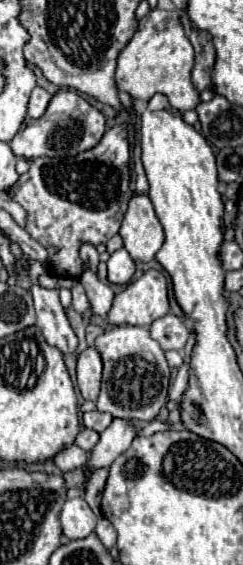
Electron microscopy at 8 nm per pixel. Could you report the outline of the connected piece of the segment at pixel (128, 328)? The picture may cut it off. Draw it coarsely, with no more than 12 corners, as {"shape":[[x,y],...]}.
{"shape":[[148,329],[96,337],[98,411],[152,421],[168,401],[170,367]]}

